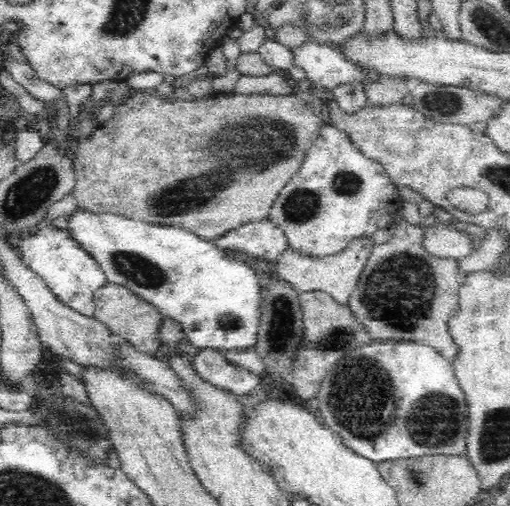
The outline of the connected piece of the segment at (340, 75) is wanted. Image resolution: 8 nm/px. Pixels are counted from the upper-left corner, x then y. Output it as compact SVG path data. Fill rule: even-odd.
M306 40L290 46L289 51L293 55L293 64L306 72L307 85L333 90L342 82L349 82L356 77L366 82L366 71L348 62L335 46Z

